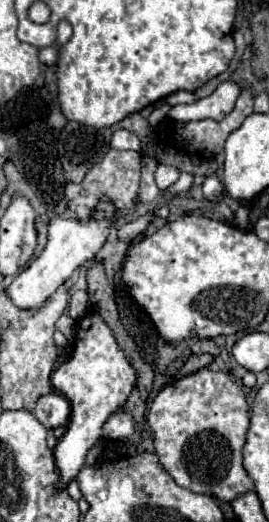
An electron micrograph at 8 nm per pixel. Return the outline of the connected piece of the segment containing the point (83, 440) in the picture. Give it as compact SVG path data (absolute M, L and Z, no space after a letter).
M88 312L76 324L76 344L72 358L60 364L50 380L52 388L64 398L68 398L72 406L68 430L54 448L56 466L60 474L58 482L54 484L54 490L66 490L68 484L76 480L76 476L84 468L88 450L102 440L102 426L108 422L110 414L116 414L124 408L128 396L138 384L138 370L122 352L102 314Z

